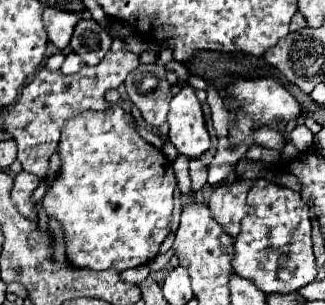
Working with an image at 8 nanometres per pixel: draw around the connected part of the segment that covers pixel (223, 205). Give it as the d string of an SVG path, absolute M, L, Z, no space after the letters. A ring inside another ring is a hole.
M251 182L221 184L215 188L209 200L211 216L217 218L217 222L229 236L237 236L239 222L249 212L249 206L245 204L245 196L249 188L251 188Z

